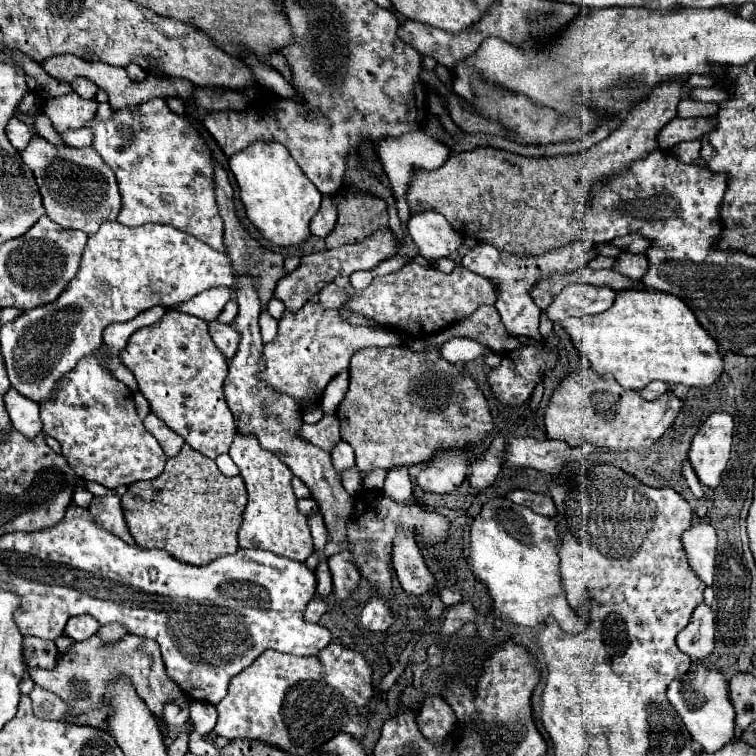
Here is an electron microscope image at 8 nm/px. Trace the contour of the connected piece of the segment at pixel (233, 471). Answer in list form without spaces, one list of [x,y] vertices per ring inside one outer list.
[[[228,453],[216,457],[216,465],[218,465],[220,473],[226,475],[226,477],[234,477],[234,475],[238,475],[238,467],[236,467],[236,463],[230,459]]]

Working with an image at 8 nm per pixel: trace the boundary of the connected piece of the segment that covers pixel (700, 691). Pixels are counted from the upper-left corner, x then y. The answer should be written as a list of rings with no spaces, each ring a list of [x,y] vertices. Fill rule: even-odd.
[[[692,665],[684,677],[668,685],[668,699],[680,713],[690,737],[704,753],[716,753],[734,739],[734,709],[728,703],[728,683],[720,671],[704,665]]]

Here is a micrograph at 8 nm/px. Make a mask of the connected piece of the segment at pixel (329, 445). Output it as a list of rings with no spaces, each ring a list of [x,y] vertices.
[[[324,415],[322,421],[316,423],[316,425],[302,423],[298,437],[304,437],[308,443],[312,443],[316,447],[332,451],[336,447],[336,443],[340,441],[338,419],[334,415]]]

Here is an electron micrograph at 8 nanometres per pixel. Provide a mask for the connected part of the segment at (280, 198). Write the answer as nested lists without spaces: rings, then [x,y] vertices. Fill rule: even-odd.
[[[256,141],[244,151],[238,151],[228,161],[230,171],[236,177],[240,199],[246,207],[248,219],[260,229],[260,233],[282,247],[298,245],[310,231],[308,223],[318,213],[322,195],[316,185],[302,173],[288,149],[280,143]]]

